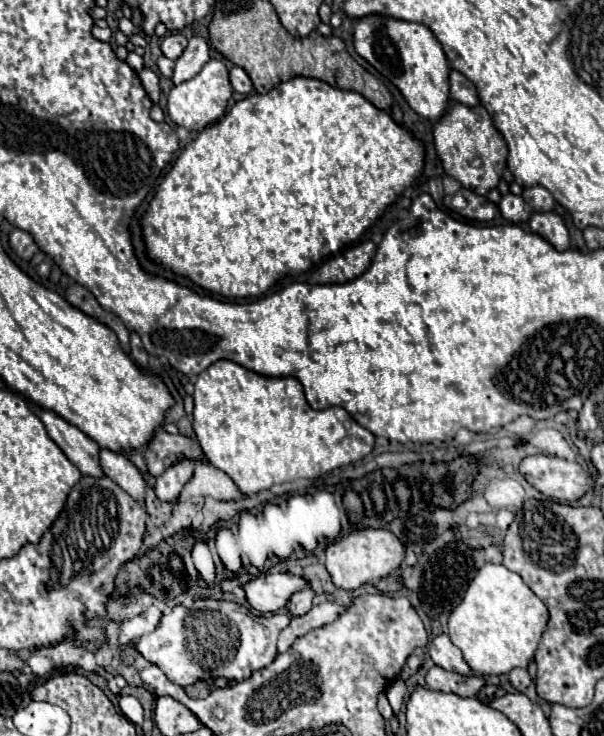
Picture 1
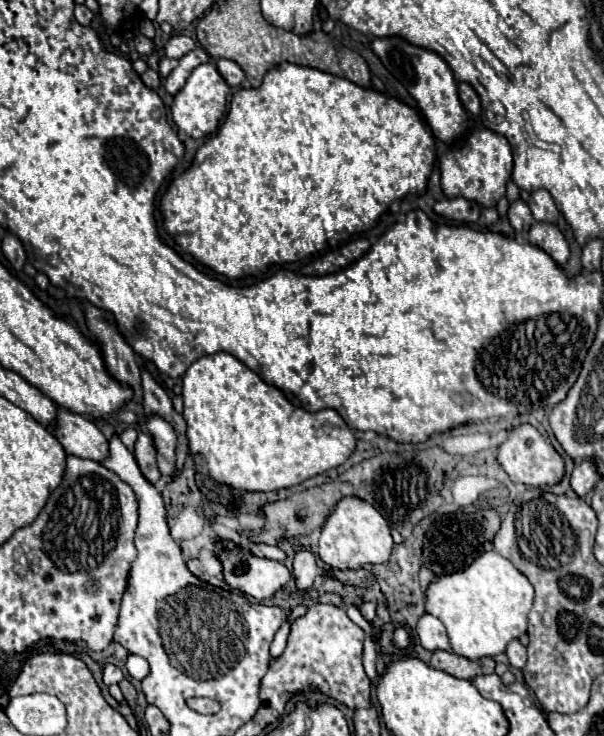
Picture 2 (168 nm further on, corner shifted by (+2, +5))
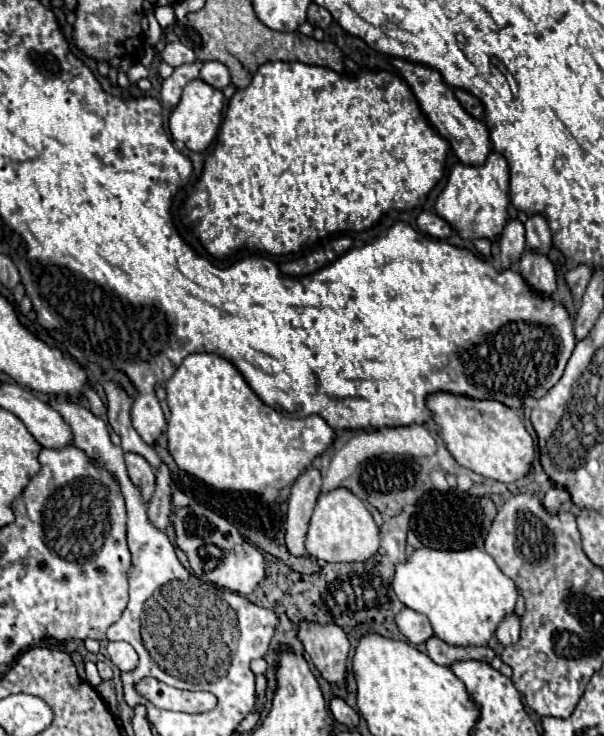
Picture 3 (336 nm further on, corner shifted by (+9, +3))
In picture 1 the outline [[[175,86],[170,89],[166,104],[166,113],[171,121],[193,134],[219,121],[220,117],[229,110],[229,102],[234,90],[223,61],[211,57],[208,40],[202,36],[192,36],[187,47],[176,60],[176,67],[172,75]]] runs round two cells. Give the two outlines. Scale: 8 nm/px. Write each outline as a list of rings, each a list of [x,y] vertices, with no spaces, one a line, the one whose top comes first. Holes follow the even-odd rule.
[[[192,36],[187,47],[176,60],[176,67],[172,75],[175,86],[193,79],[211,58],[211,48],[208,40],[202,36]]]
[[[211,57],[193,79],[170,89],[165,114],[169,115],[175,125],[185,127],[187,131],[197,134],[209,125],[219,121],[220,117],[226,114],[233,93],[234,90],[231,88],[227,67],[223,61]]]

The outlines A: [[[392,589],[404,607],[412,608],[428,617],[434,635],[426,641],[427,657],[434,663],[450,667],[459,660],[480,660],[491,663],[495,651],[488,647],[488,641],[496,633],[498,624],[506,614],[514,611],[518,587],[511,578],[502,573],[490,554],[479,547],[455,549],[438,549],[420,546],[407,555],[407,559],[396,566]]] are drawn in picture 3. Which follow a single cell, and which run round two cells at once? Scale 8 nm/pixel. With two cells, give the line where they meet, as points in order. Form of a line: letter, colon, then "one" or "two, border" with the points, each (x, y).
A: two, border (434, 635), (451, 644), (487, 645)

